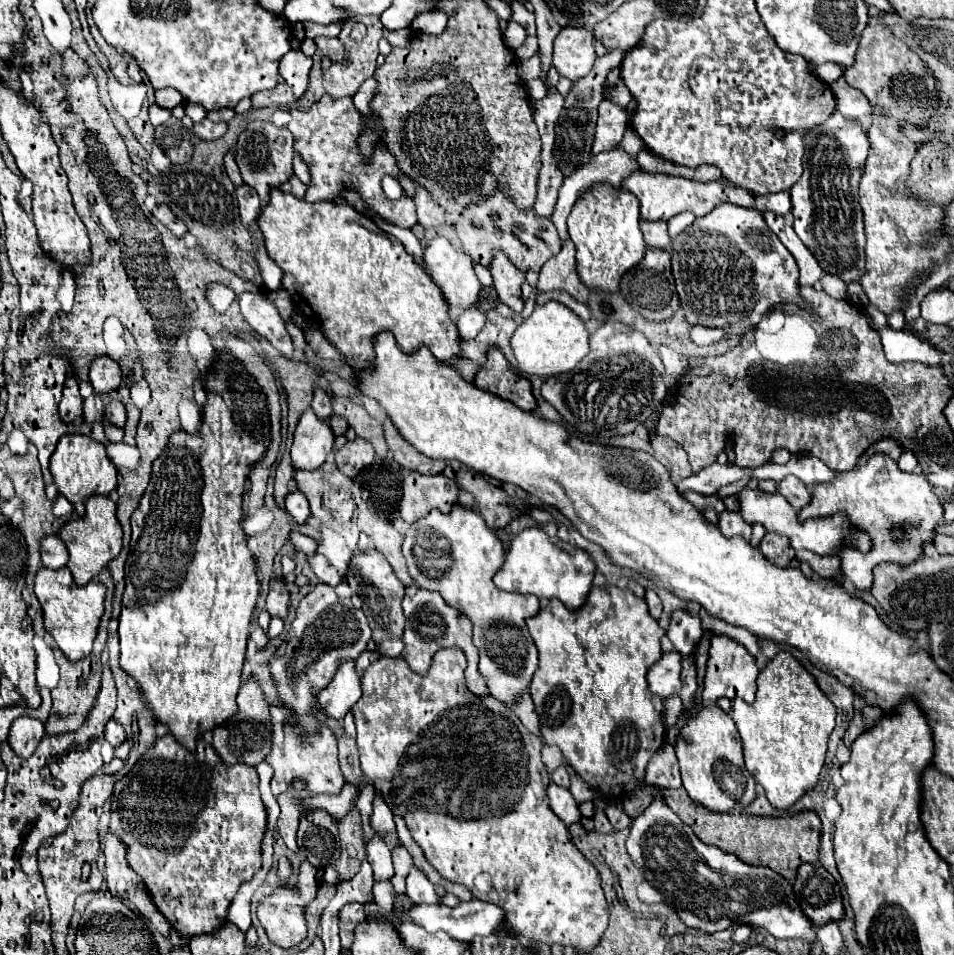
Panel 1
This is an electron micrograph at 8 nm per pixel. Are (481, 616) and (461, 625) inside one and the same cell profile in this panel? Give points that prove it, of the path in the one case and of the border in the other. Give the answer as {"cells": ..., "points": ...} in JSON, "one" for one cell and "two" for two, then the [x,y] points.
{"cells":"two","points":[[439,593],[450,607],[457,609],[460,613],[464,613],[464,615],[468,616],[468,619],[472,620],[473,642],[479,651],[478,661]]}

